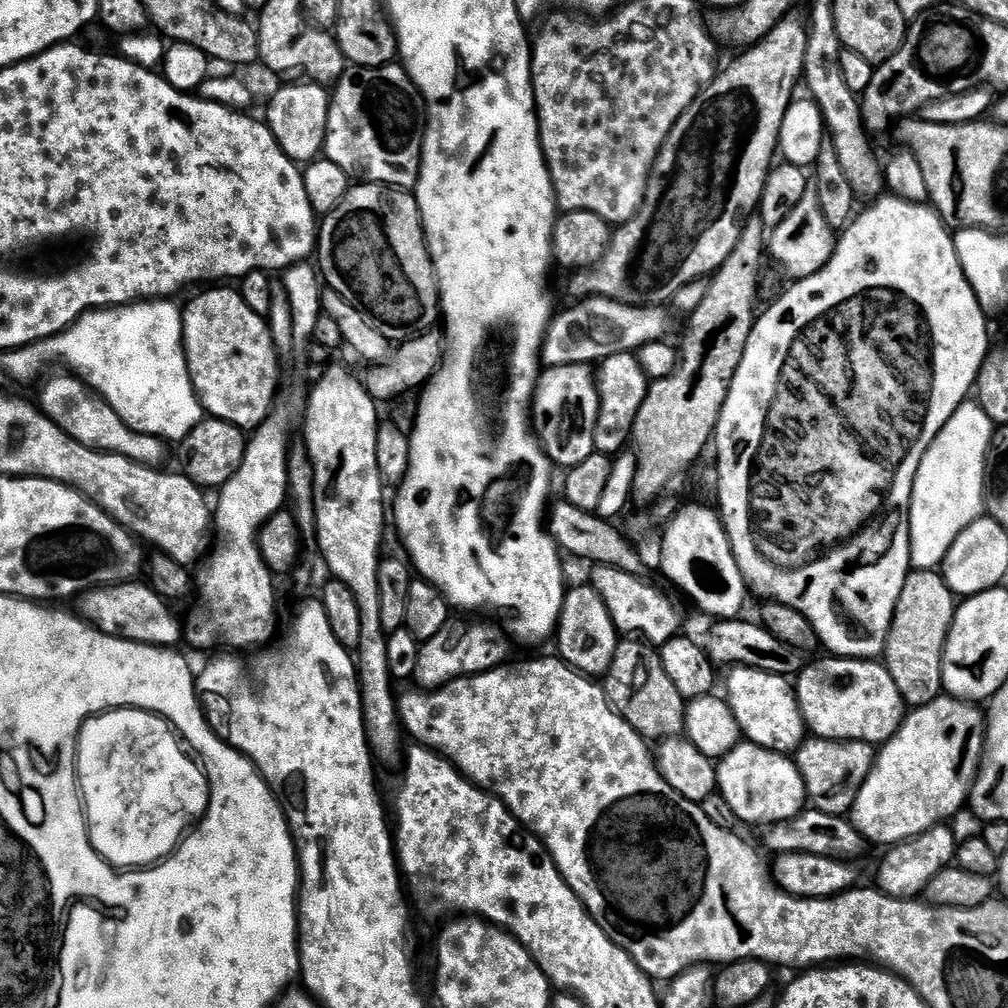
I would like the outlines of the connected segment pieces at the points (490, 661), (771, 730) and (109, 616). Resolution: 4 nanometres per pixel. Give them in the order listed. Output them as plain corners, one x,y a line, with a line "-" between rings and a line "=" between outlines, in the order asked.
449,618
446,626
434,634
434,638
421,643
418,670
414,677
415,683
421,684
417,684
421,689
441,688
460,676
477,676
505,663
503,640
506,638
502,632
491,632
484,624
471,624
468,618
460,619
464,620
=
733,668
727,676
726,701
736,717
743,739
771,752
795,754
806,739
806,725
793,681
753,668
=
147,583
111,584
105,588
92,588
79,597
79,615
92,627
107,636
122,638
139,644
176,646
181,643
182,626
171,612
169,601
158,595

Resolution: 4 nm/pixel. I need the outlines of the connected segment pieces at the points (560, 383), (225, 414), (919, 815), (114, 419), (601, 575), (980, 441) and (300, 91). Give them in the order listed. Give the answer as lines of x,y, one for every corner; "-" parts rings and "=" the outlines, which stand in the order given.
586,364
548,368
541,375
534,397
534,420
544,453
557,469
578,466
596,451
594,426
600,413
600,389
593,369
=
212,286
209,292
204,292
201,296
196,296
188,305
183,305
182,315
184,318
184,357
188,363
188,373
192,379
192,385
196,391
196,397
200,399
200,406
204,409
209,417
225,420
234,425
235,428
245,430
254,430
268,416
269,410
275,404
278,395
278,389
281,387
282,379
280,380
280,364
281,361
276,355
276,347
272,341
272,335
268,329
267,319
258,314
254,314
254,310
250,310
250,306
246,306
246,302
239,294
235,287
224,288
228,286
=
941,694
934,702
913,708
905,715
900,729
879,749
874,766
850,813
853,826
863,834
865,840
883,846
912,840
931,828
951,821
969,803
970,789
976,780
976,773
980,771
980,758
984,754
986,727
985,713
976,708
979,707
975,703
=
72,374
56,376
40,392
38,407
48,415
61,430
70,434
82,446
92,448
96,452
113,452
119,456
130,458
139,464
149,466
163,465
165,441
158,436
136,432
116,413
106,401
101,400
83,380
=
601,564
591,570
592,588
598,590
598,598
606,602
606,610
610,610
610,618
621,637
635,638
646,644
659,646
667,640
673,640
681,631
680,616
671,602
654,587
646,584
640,576
626,574
626,570
609,564
=
969,398
950,414
946,426
942,426
934,442
930,442
912,487
910,554
913,569
939,569
958,534
985,515
984,477
993,431
994,425
986,410
=
315,82
303,83
288,84
273,94
272,101
268,104
266,123
278,146
290,159
311,162
324,152
324,139
328,133
330,92
325,85

